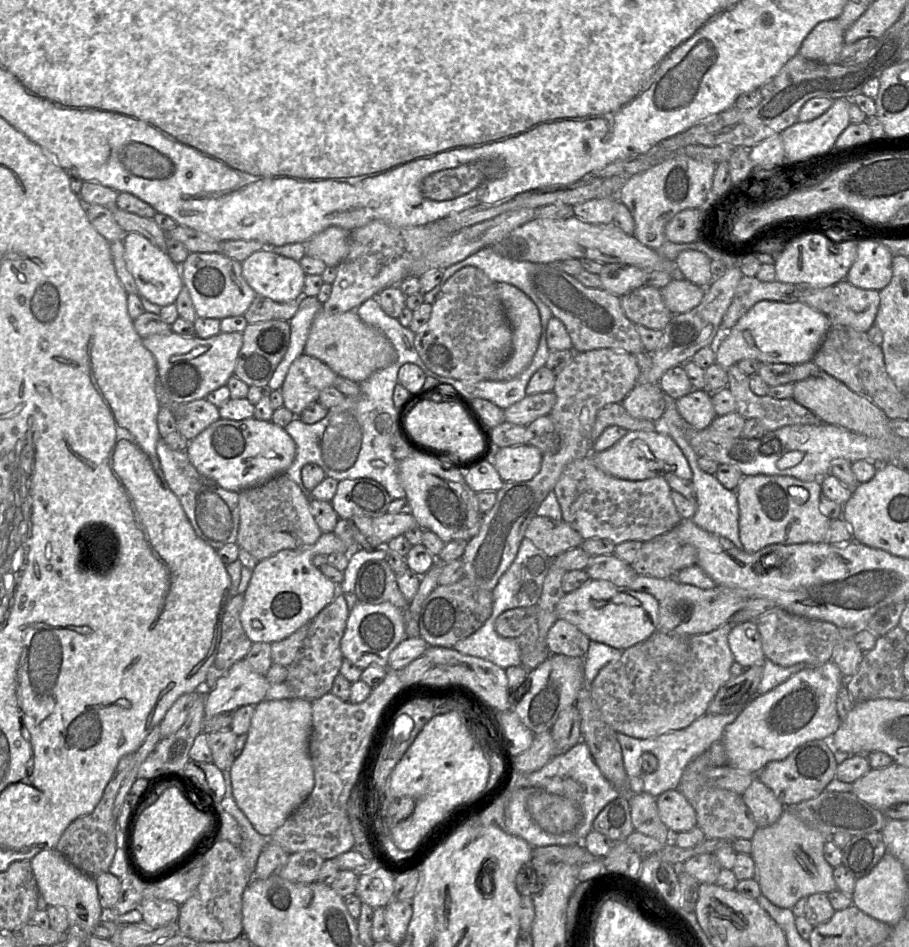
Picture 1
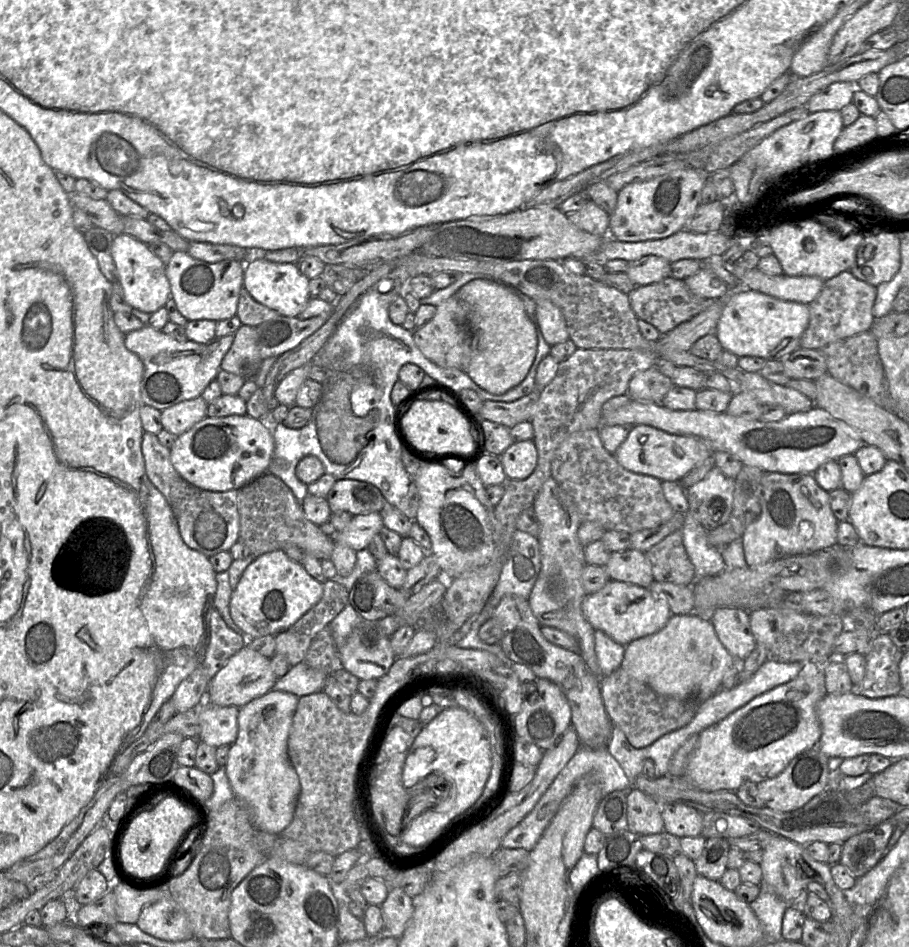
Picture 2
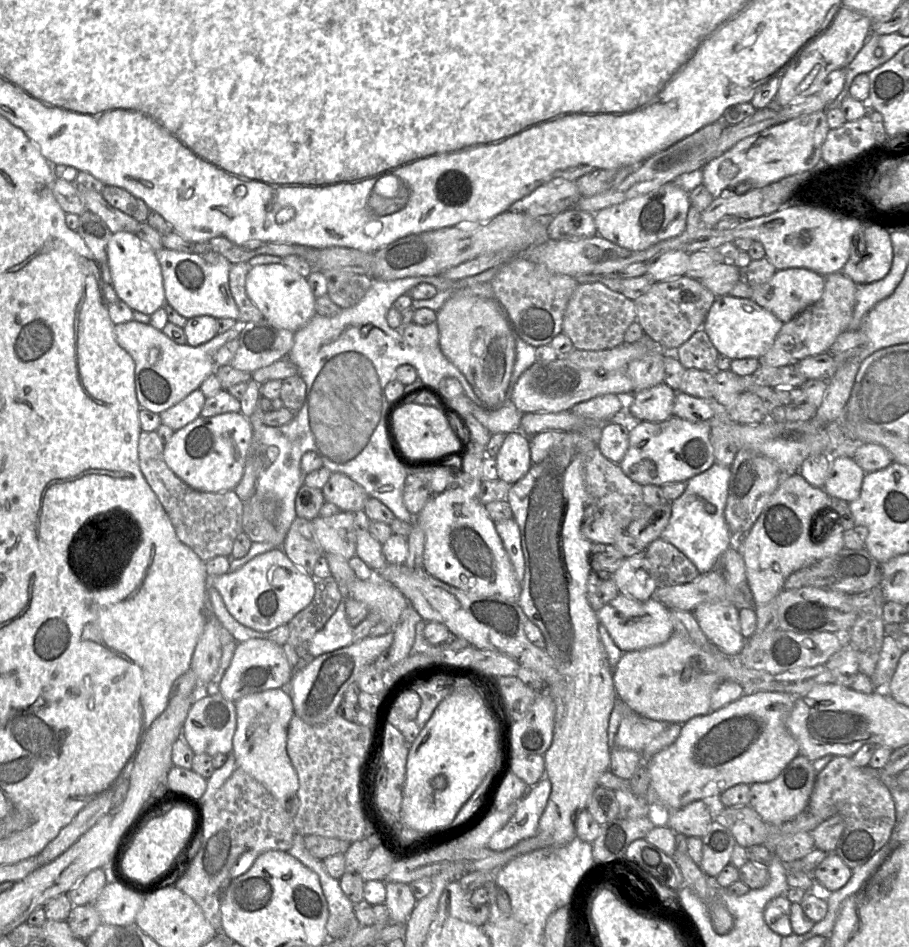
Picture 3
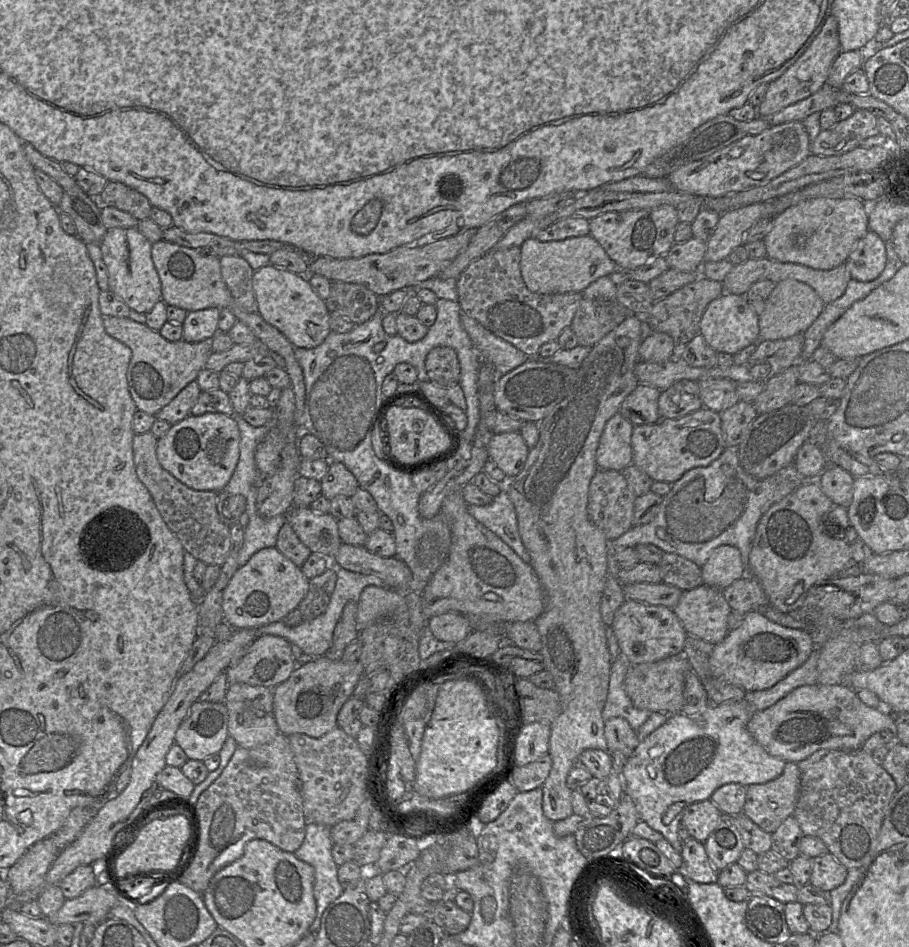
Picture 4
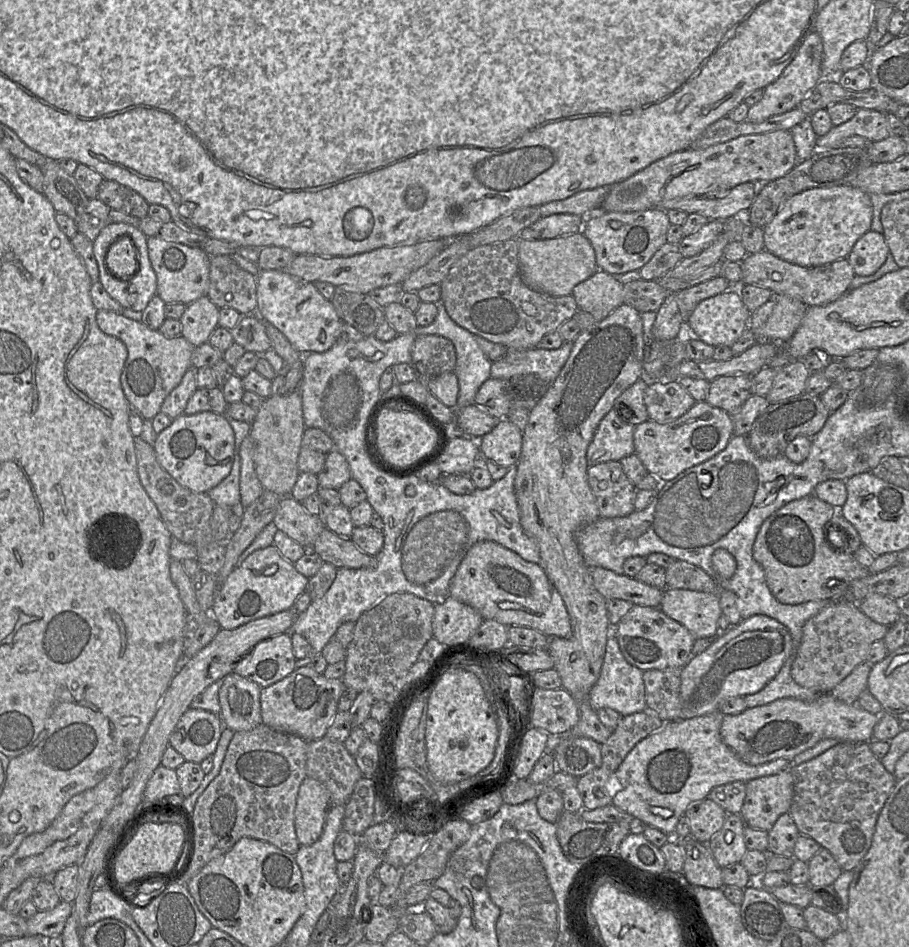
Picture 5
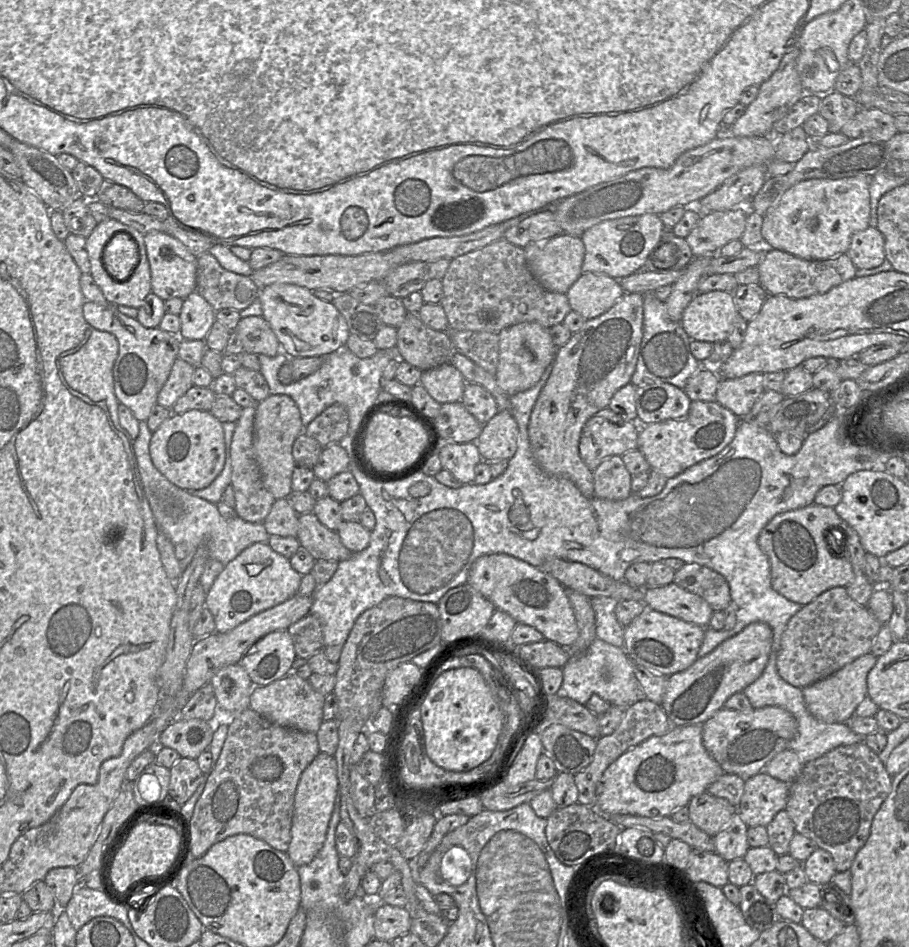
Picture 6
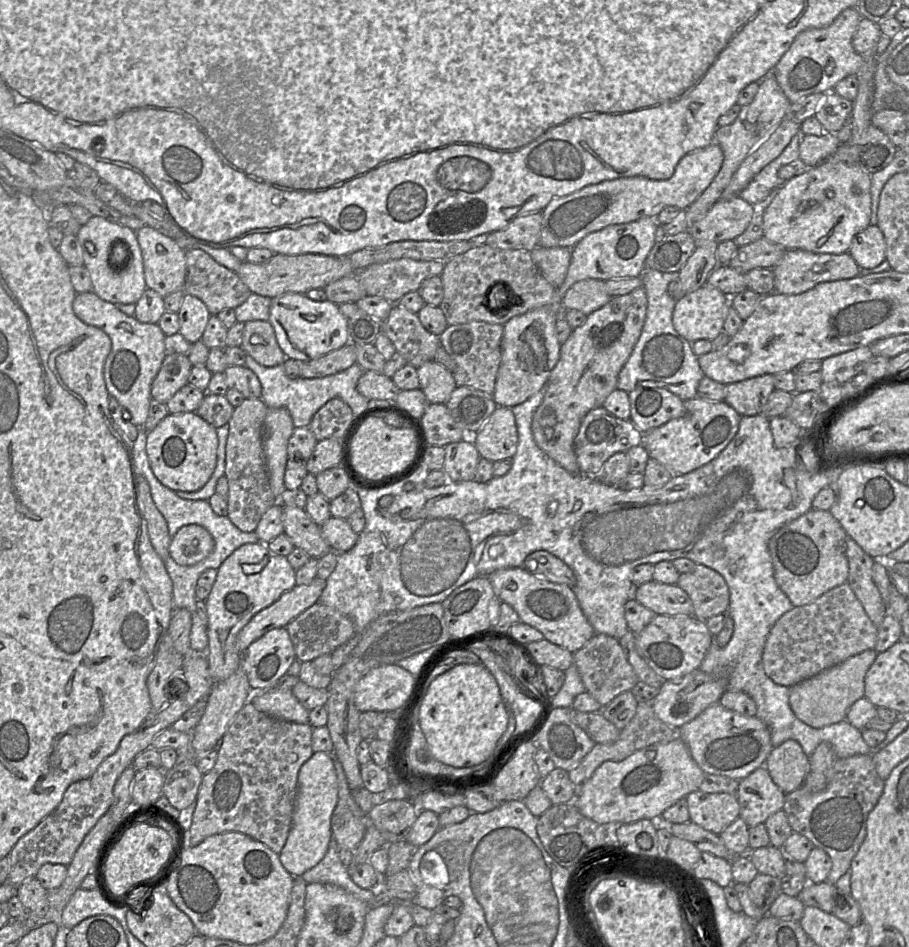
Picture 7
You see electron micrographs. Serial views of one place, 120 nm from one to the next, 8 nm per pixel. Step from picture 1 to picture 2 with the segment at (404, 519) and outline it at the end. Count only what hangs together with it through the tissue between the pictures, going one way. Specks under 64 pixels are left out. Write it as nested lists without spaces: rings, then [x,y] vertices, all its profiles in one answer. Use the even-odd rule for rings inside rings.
[[[379,512],[355,515],[349,524],[329,537],[333,542],[343,543],[355,551],[367,548],[374,536],[384,527]]]

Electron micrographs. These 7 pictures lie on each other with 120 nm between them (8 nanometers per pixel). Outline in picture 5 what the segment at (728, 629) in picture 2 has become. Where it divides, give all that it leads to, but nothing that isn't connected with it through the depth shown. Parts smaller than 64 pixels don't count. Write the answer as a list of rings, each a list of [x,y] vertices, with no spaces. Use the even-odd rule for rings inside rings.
[[[666,588],[662,590],[663,596],[659,606],[660,610],[688,629],[695,637],[695,640],[699,638],[714,638],[718,635],[717,623],[722,614],[719,595],[688,589]]]

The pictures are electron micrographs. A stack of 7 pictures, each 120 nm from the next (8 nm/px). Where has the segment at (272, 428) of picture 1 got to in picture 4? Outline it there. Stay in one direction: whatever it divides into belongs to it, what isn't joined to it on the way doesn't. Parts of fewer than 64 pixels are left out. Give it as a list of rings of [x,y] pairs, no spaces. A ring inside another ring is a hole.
[[[223,413],[189,415],[175,423],[157,442],[161,466],[183,484],[199,491],[220,492],[231,479],[240,456],[240,431],[236,420]]]

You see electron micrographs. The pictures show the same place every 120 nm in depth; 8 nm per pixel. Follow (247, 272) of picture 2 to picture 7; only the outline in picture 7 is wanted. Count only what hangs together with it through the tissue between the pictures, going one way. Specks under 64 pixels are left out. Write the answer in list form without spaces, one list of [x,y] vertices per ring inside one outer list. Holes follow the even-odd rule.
[[[286,293],[272,298],[268,321],[286,358],[307,362],[337,350],[349,341],[349,328],[339,305],[314,301],[302,293]]]

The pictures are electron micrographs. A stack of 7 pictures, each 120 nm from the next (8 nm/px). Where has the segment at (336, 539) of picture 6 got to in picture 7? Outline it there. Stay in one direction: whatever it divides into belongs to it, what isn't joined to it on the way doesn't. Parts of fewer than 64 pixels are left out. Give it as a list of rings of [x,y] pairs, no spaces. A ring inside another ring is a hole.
[[[283,506],[282,521],[284,534],[296,548],[300,548],[309,557],[319,559],[331,551],[321,533],[321,527],[316,524],[305,509]]]

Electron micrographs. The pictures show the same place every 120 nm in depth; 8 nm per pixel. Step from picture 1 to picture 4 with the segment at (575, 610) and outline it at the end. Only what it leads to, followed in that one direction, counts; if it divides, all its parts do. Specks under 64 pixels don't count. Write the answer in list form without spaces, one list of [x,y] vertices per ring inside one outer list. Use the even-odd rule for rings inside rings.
[[[626,599],[615,613],[612,628],[621,654],[631,665],[653,663],[684,654],[683,649],[688,634],[670,608]]]

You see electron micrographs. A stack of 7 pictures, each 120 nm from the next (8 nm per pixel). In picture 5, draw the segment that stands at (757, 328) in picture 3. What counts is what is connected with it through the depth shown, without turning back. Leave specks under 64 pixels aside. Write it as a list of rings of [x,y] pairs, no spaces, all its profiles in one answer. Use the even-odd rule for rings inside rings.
[[[729,289],[701,301],[686,320],[686,334],[694,336],[707,345],[731,347],[749,327],[751,313],[743,304],[737,289]]]

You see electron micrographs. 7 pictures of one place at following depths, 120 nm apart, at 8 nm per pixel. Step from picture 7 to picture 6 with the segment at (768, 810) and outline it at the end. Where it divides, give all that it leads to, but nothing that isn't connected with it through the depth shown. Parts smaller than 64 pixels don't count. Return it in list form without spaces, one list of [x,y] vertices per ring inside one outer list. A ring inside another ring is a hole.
[[[764,771],[745,779],[744,792],[737,812],[748,827],[767,826],[776,814],[784,810],[789,785]]]

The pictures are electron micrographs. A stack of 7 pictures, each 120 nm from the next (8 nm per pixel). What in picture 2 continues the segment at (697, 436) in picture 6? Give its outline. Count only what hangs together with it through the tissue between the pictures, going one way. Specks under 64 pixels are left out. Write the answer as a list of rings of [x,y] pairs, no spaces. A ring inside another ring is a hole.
[[[636,425],[613,455],[627,471],[651,476],[661,482],[679,482],[705,461],[711,460],[711,454],[708,447],[694,437],[668,434],[650,426]]]

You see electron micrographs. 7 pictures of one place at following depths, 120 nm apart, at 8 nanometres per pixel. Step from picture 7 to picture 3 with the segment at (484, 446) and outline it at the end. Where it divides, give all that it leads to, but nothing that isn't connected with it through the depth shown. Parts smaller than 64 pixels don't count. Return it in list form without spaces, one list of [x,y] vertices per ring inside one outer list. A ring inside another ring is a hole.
[[[520,431],[506,434],[506,438],[494,457],[498,478],[511,485],[524,477],[531,466],[529,437]]]

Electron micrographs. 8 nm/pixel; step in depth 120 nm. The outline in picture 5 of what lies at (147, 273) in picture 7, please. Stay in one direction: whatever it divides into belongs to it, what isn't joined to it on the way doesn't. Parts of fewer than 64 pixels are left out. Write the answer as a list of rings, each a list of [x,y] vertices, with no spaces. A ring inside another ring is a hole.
[[[148,237],[148,255],[157,278],[157,296],[165,304],[189,305],[207,295],[209,288],[210,257],[201,247],[170,242],[159,237]]]

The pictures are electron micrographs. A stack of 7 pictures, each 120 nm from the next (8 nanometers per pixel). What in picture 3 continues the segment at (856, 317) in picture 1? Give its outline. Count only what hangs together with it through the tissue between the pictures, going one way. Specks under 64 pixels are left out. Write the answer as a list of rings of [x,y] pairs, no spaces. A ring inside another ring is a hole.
[[[841,272],[833,273],[825,276],[824,292],[822,297],[811,306],[807,307],[796,317],[787,323],[784,323],[780,331],[775,337],[771,348],[759,360],[759,364],[771,367],[786,366],[794,364],[802,359],[815,356],[823,352],[828,352],[837,337],[848,329],[851,322],[854,308],[856,305],[856,284]]]

